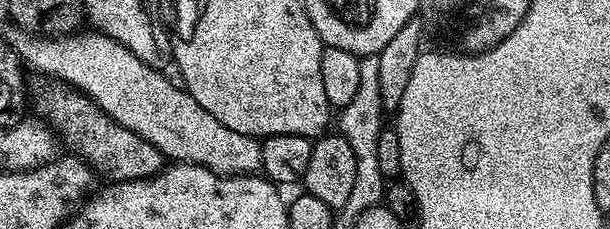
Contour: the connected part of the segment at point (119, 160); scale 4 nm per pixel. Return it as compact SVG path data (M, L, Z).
M64 82L56 86L58 88L41 88L34 96L32 93L32 107L33 104L37 107L36 115L52 128L54 137L64 147L66 144L72 155L84 160L98 177L106 176L104 179L109 182L148 180L166 167L167 157L154 144L115 122L84 92Z

